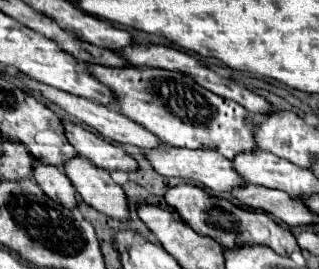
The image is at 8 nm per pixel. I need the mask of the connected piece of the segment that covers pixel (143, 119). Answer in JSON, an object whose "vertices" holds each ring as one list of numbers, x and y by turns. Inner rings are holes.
{"vertices":[[85,64,85,66,93,74,93,78,111,88,113,100,109,108,119,110,133,122,145,126,165,144,185,146,185,148,213,148,229,160,233,160,235,154,241,150,255,148,247,110,233,100,221,98,201,88,193,78,181,72,149,68,149,66,143,68,139,66,111,68,101,64]]}

